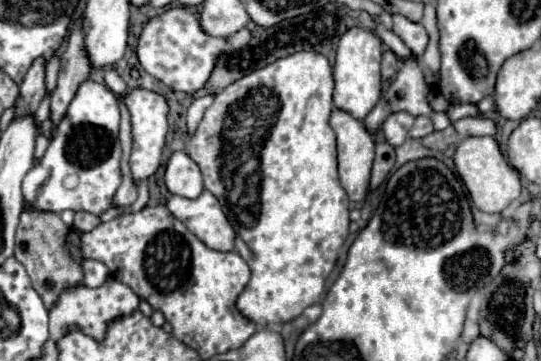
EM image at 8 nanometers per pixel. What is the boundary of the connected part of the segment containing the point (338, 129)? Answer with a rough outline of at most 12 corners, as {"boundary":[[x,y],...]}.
{"boundary":[[333,109],[339,179],[353,203],[369,191],[375,141],[365,123]]}

